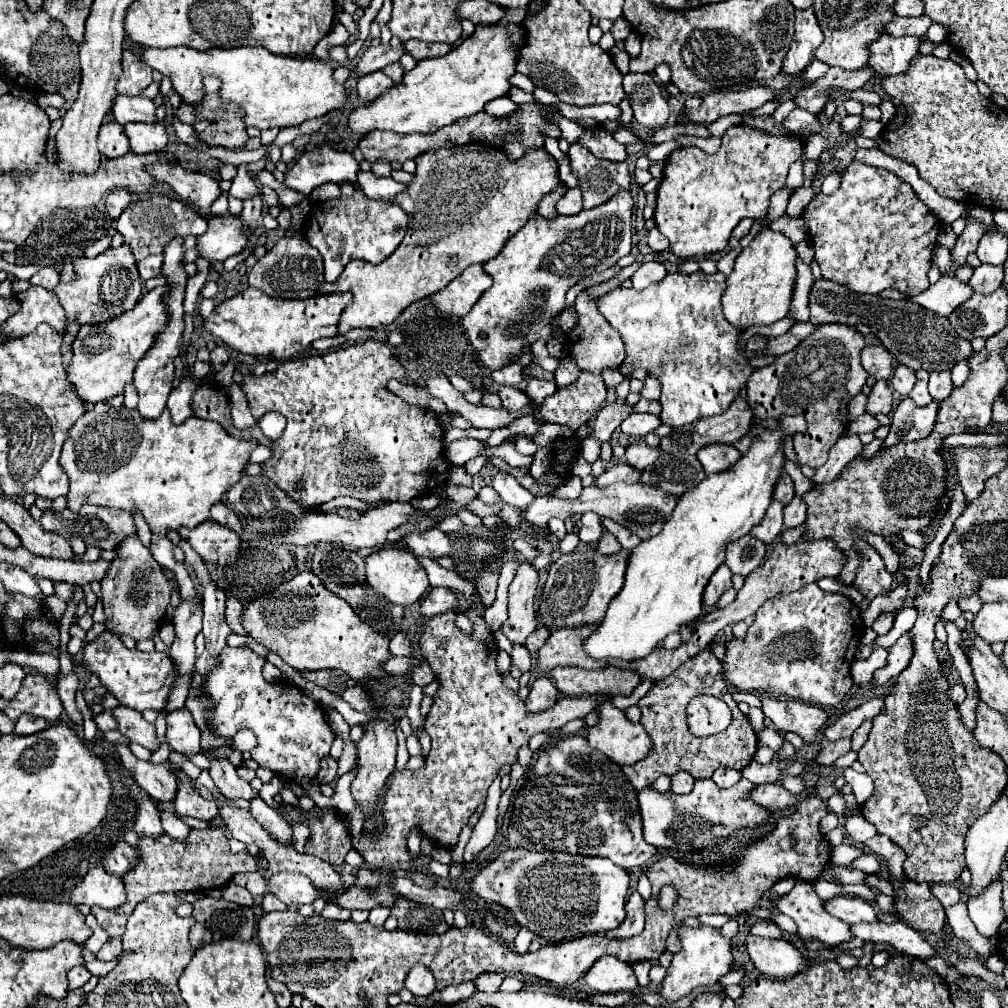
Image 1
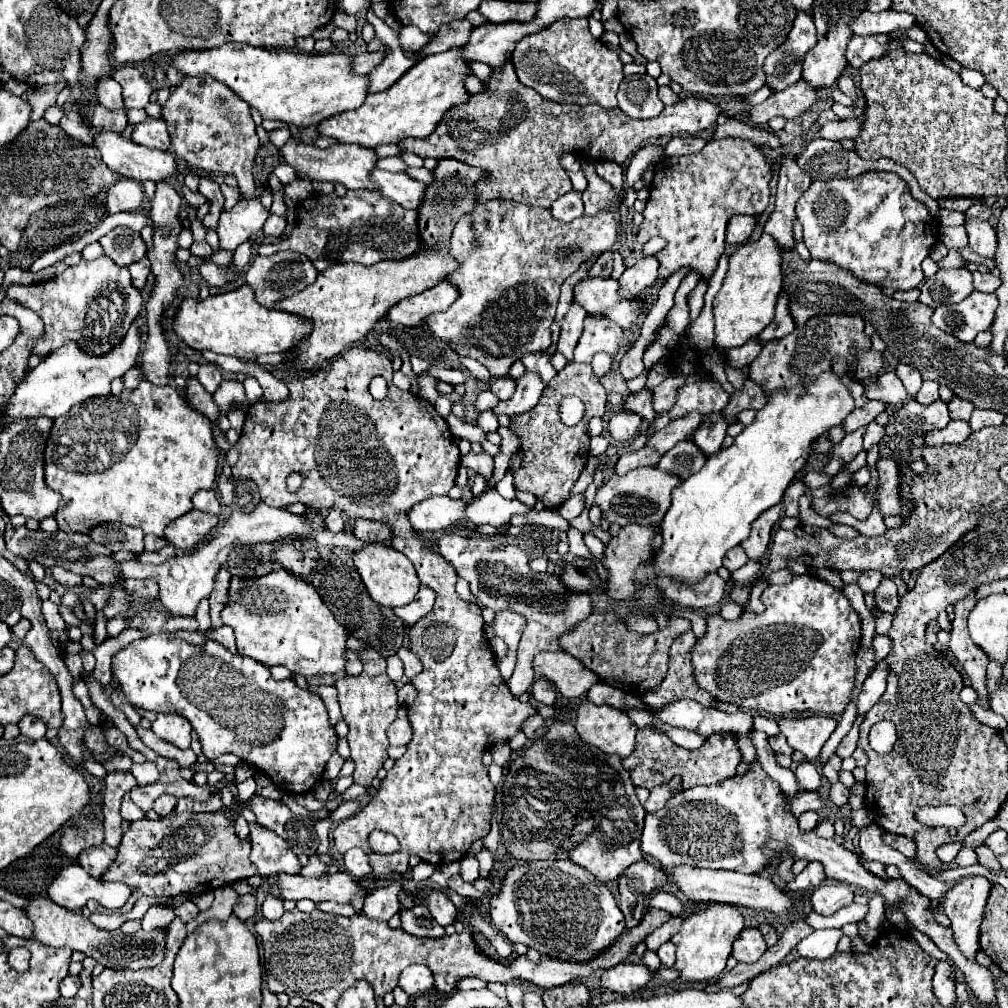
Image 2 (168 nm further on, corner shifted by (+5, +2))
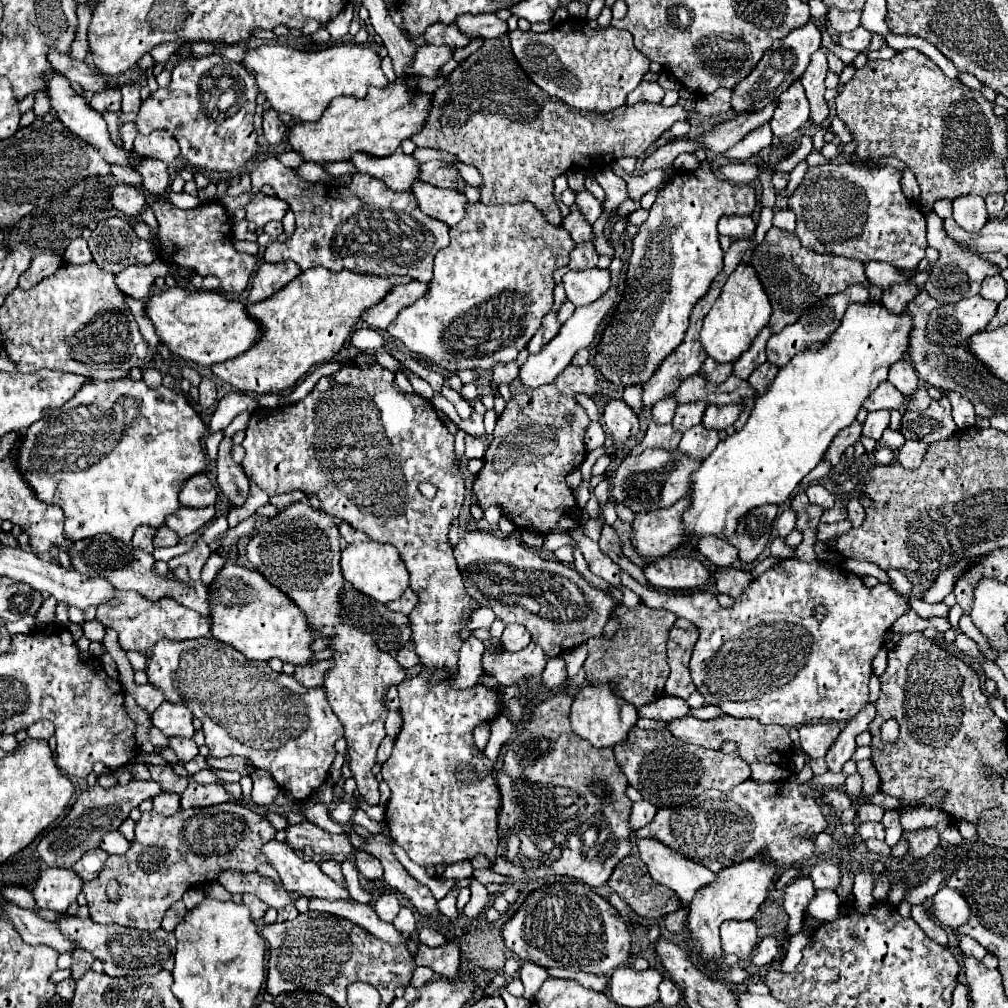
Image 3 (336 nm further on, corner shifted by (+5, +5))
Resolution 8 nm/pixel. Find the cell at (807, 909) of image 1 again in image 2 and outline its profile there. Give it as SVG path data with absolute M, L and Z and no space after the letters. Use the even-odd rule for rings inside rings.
M688 865L664 867L664 873L676 883L676 887L692 903L728 903L736 907L768 909L780 915L792 909L792 897L786 891L778 889L770 879L764 879L760 875L744 875L744 873L734 873L734 871L712 871L712 869L700 869L700 867L688 867Z

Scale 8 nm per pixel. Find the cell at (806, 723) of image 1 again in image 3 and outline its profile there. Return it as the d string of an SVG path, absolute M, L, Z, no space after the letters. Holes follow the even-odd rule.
M816 722L810 726L800 726L798 732L800 732L802 750L810 758L820 758L826 756L826 750L838 738L840 726L836 722Z

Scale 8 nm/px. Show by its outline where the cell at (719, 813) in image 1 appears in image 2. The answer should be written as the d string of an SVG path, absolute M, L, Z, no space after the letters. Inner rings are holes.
M754 765L746 775L736 775L730 781L720 781L714 785L698 785L684 793L678 793L668 799L668 807L658 813L648 813L642 829L640 849L666 865L694 865L708 869L728 869L738 873L760 873L770 865L780 865L782 853L790 853L792 859L822 861L826 867L826 877L842 883L850 883L860 887L864 893L882 893L886 897L886 911L902 909L908 921L930 935L936 947L948 955L954 967L964 975L964 983L970 987L972 995L980 1005L996 1003L996 985L994 975L988 967L976 963L976 959L966 959L954 941L954 933L950 927L942 927L934 921L930 913L930 899L920 895L906 881L890 879L882 881L872 873L866 873L862 865L858 865L858 857L850 851L842 849L840 843L832 839L822 839L814 829L802 831L798 819L788 809L788 799L784 797L780 785L770 779L760 765ZM778 853L778 857L776 857ZM896 899L904 899L904 905L896 905Z

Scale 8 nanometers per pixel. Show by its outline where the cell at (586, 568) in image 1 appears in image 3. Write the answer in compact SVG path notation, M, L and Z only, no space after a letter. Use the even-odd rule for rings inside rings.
M686 498L678 500L670 508L656 510L652 514L638 514L632 522L632 536L630 542L634 550L654 562L662 556L668 556L678 544L686 542L688 538L682 532L682 512L686 510Z

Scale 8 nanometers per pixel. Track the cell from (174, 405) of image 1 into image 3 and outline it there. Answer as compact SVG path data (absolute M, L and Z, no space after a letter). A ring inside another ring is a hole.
M230 392L230 394L226 394L216 404L216 410L212 414L212 428L210 428L210 432L224 430L232 422L234 416L238 416L244 410L252 412L256 408L258 408L258 402L250 394L244 394L244 392Z

